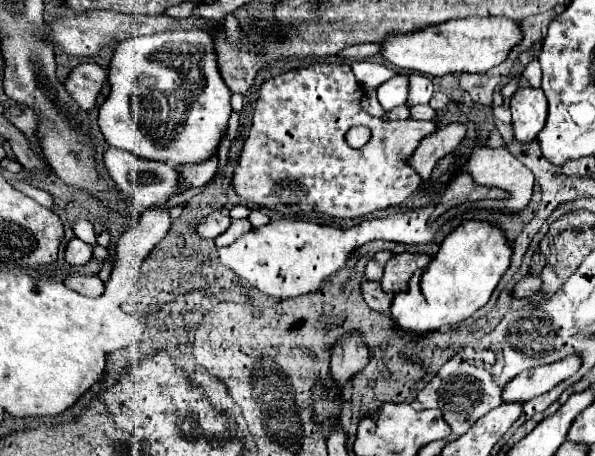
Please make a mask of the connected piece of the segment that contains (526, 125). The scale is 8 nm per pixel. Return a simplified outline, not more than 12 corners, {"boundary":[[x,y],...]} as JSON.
{"boundary":[[518,88],[510,100],[518,142],[536,140],[546,122],[546,96]]}

